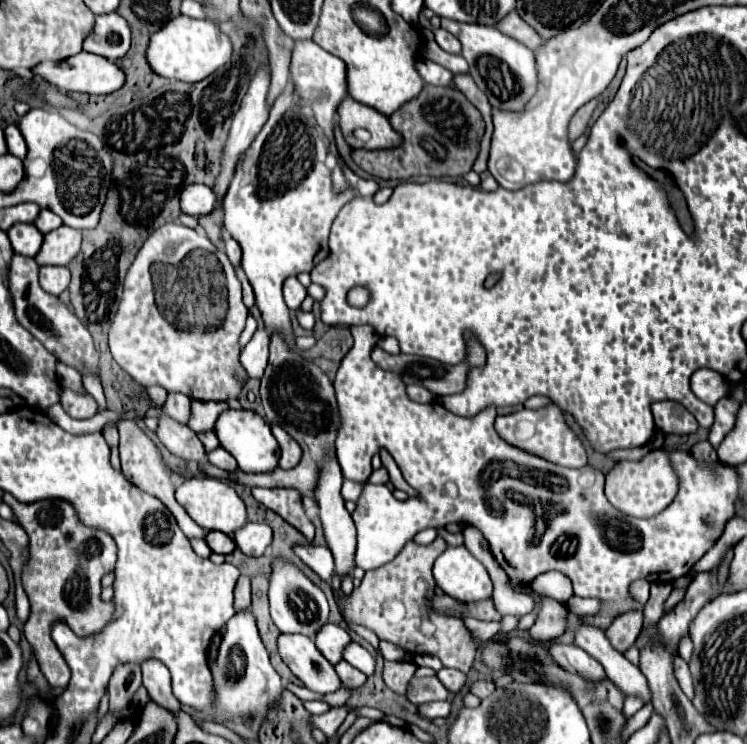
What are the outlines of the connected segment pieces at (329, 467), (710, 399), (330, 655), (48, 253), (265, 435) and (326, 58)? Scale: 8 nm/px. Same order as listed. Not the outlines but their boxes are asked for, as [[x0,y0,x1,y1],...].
[[315,455,355,577],[691,369,729,407],[315,623,351,665],[35,225,81,265],[215,409,279,473],[291,41,349,131]]

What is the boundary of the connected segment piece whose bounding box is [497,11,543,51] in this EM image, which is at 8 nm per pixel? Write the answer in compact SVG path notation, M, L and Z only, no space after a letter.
M511 11L503 21L499 21L497 29L501 33L505 33L505 35L521 41L521 43L525 43L533 51L537 51L543 45L543 39L537 35L537 31L531 25L527 25L515 11Z

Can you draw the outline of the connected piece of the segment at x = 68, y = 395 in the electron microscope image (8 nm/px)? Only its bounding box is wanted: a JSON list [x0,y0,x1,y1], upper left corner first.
[61,389,99,419]

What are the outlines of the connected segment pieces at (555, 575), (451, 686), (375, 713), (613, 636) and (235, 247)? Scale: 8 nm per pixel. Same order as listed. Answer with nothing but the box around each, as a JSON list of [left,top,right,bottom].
[[531,571,573,603],[437,667,467,693],[349,707,384,721],[607,611,643,651],[225,237,241,267]]

